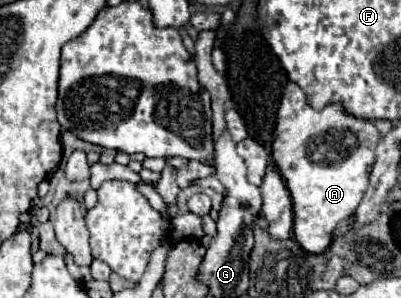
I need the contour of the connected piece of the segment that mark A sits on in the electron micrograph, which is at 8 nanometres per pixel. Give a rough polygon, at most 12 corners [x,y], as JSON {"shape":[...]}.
{"shape":[[286,83],[272,159],[308,253],[368,187],[380,135]]}

